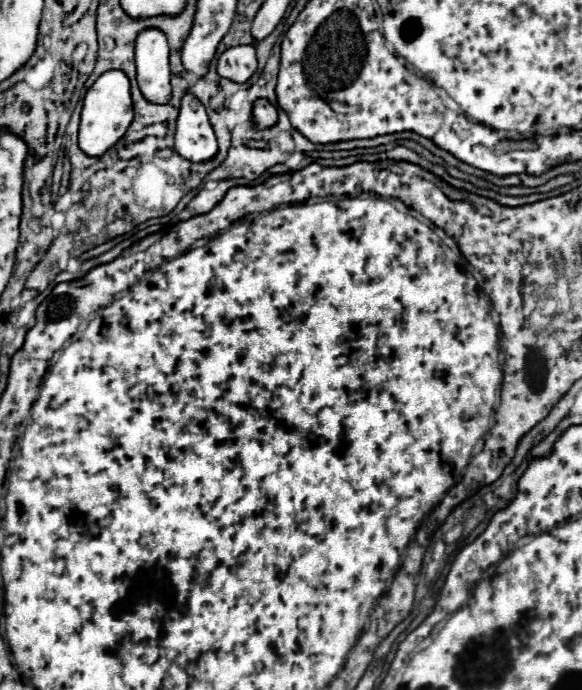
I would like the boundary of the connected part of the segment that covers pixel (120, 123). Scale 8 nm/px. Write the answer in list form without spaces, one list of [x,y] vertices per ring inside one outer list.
[[[109,70],[97,78],[89,88],[83,102],[81,126],[79,126],[79,148],[89,156],[103,156],[111,146],[115,146],[133,120],[133,100],[129,78],[119,70]]]

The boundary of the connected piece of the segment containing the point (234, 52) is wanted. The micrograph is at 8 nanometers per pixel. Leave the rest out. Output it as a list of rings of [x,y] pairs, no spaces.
[[[239,45],[229,48],[219,57],[217,72],[233,82],[245,82],[257,67],[255,45]]]

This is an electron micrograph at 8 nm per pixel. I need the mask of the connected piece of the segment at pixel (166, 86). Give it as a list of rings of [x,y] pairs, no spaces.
[[[145,28],[135,40],[137,84],[149,102],[165,104],[171,96],[169,46],[159,28]]]

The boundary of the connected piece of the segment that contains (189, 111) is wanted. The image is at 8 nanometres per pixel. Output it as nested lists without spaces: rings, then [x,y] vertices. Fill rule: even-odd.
[[[185,94],[177,118],[175,152],[191,162],[207,162],[217,154],[217,150],[217,138],[209,124],[205,106],[193,94]]]

